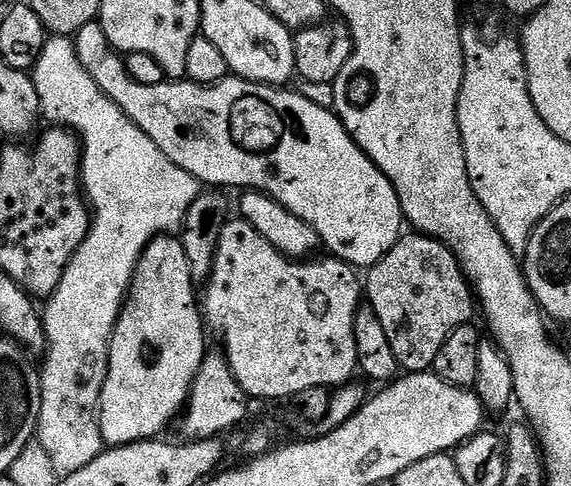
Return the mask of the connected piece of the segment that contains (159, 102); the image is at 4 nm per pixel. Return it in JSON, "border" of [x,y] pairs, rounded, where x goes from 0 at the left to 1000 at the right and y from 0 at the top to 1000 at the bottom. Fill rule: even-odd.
{"border":[[[175,41],[152,47],[152,56],[145,56],[131,72],[131,91],[138,130],[145,130],[152,154],[159,154],[159,163],[173,175],[180,195],[187,195],[187,204],[200,208],[226,239],[229,253],[236,253],[236,261],[243,261],[243,270],[250,270],[250,278],[257,278],[257,286],[264,286],[264,294],[271,294],[271,302],[278,302],[278,311],[285,311],[285,319],[292,319],[292,327],[299,327],[299,335],[320,344],[320,352],[327,352],[336,364],[343,364],[347,372],[361,383],[394,385],[387,381],[403,381],[405,387],[415,389],[413,393],[455,393],[468,399],[475,409],[496,418],[496,426],[503,426],[503,434],[524,442],[524,451],[531,451],[531,459],[545,459],[545,467],[552,467],[552,475],[562,488],[564,506],[571,514],[576,510],[574,519],[588,529],[592,537],[604,537],[609,545],[616,545],[627,556],[634,553],[632,558],[644,556],[648,549],[664,543],[681,523],[685,508],[692,508],[692,500],[706,486],[706,469],[702,471],[702,463],[706,465],[706,440],[699,418],[699,401],[692,401],[692,385],[685,385],[678,360],[671,360],[671,352],[664,352],[664,344],[657,344],[657,335],[627,302],[622,286],[601,261],[601,253],[594,247],[590,235],[578,228],[571,218],[555,214],[534,200],[525,187],[511,191],[511,181],[455,175],[445,167],[427,167],[426,160],[413,154],[403,154],[392,167],[375,175],[345,175],[329,163],[313,167],[287,165],[270,175],[236,171],[229,163],[229,154],[222,154],[222,138],[214,111],[207,109],[184,78],[184,66]]]}

